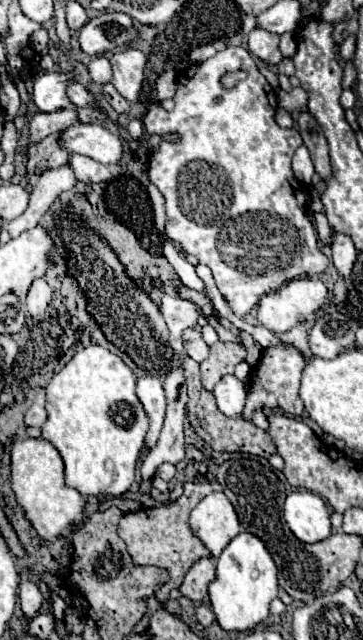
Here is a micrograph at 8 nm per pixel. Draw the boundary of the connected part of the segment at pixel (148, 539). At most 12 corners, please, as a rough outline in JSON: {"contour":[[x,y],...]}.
{"contour":[[184,483],[170,505],[126,513],[118,535],[134,565],[166,569],[160,603],[194,559],[211,558],[190,511],[218,483]]}

